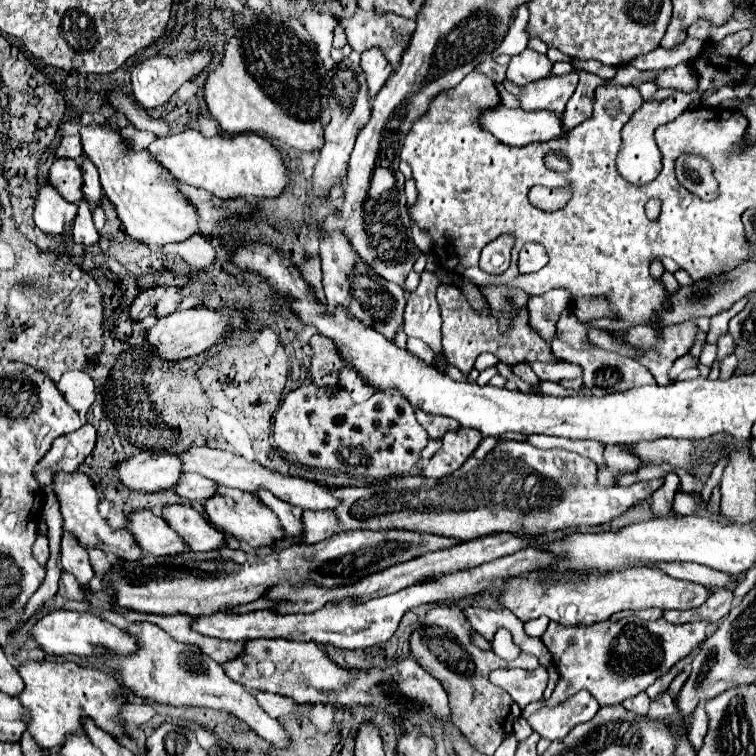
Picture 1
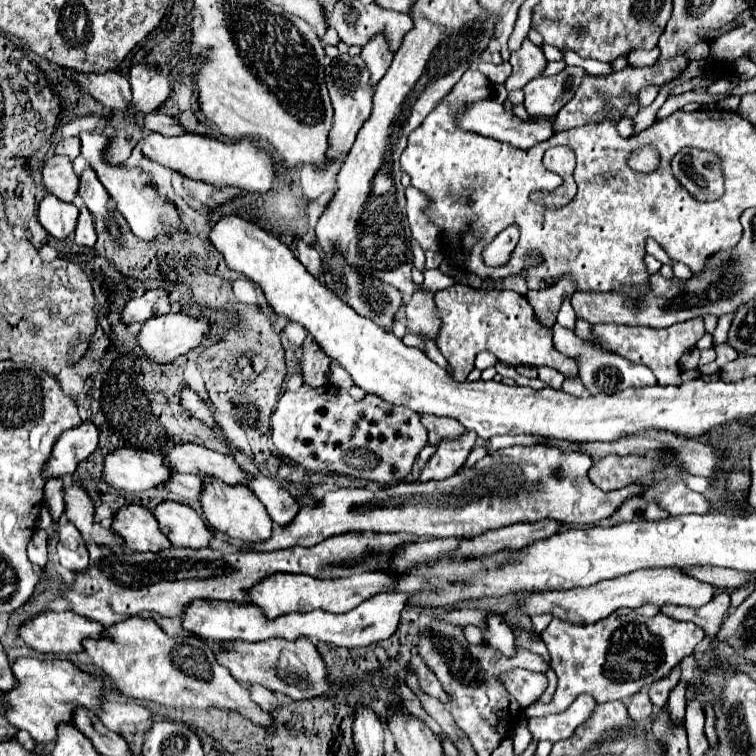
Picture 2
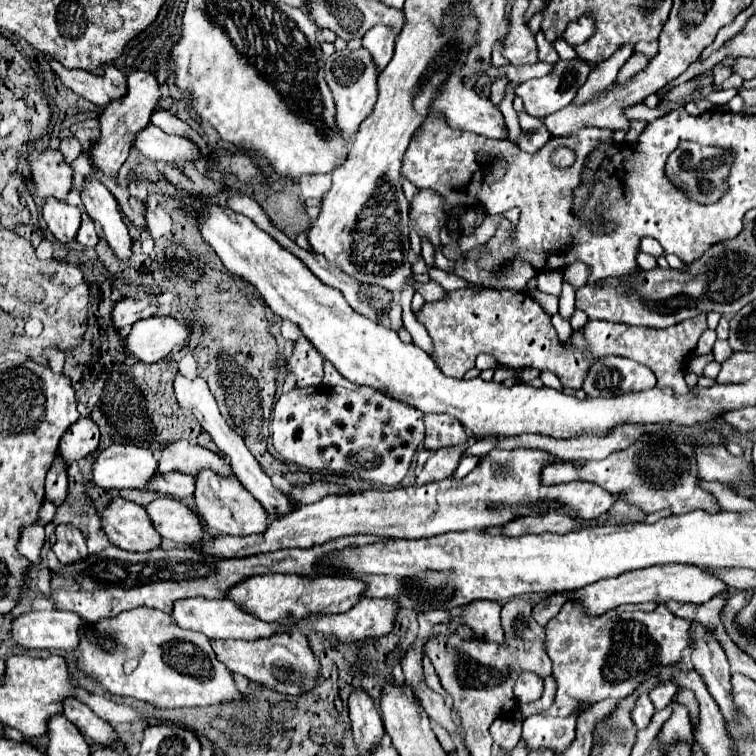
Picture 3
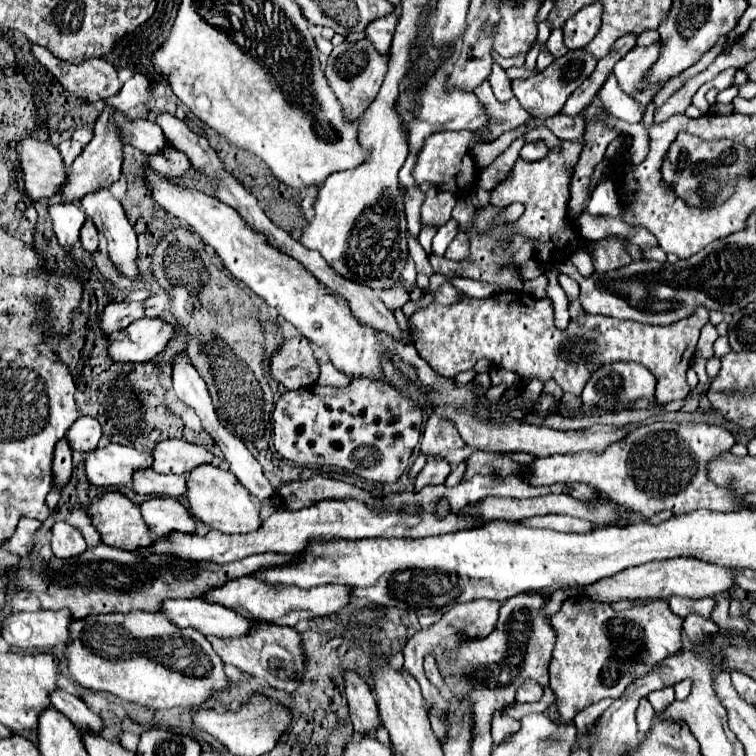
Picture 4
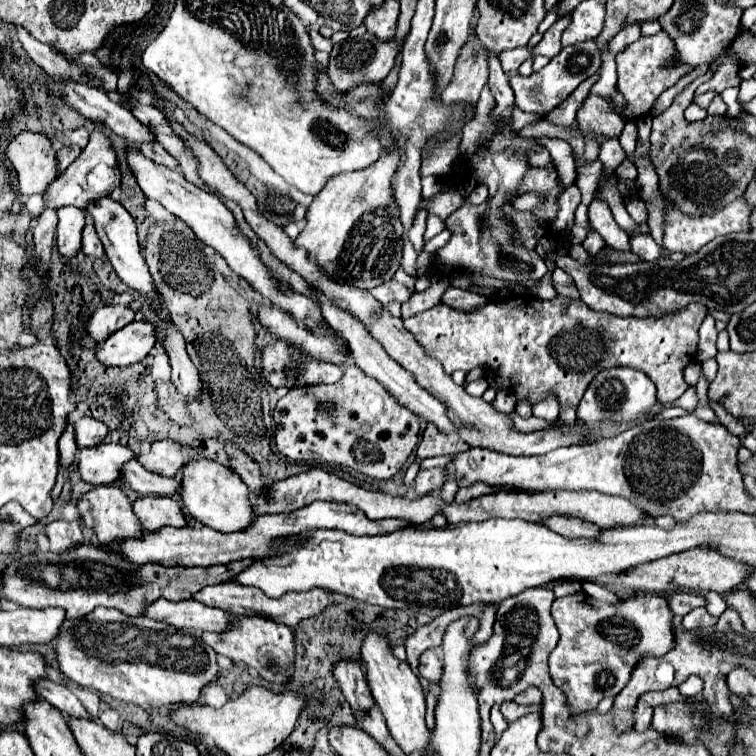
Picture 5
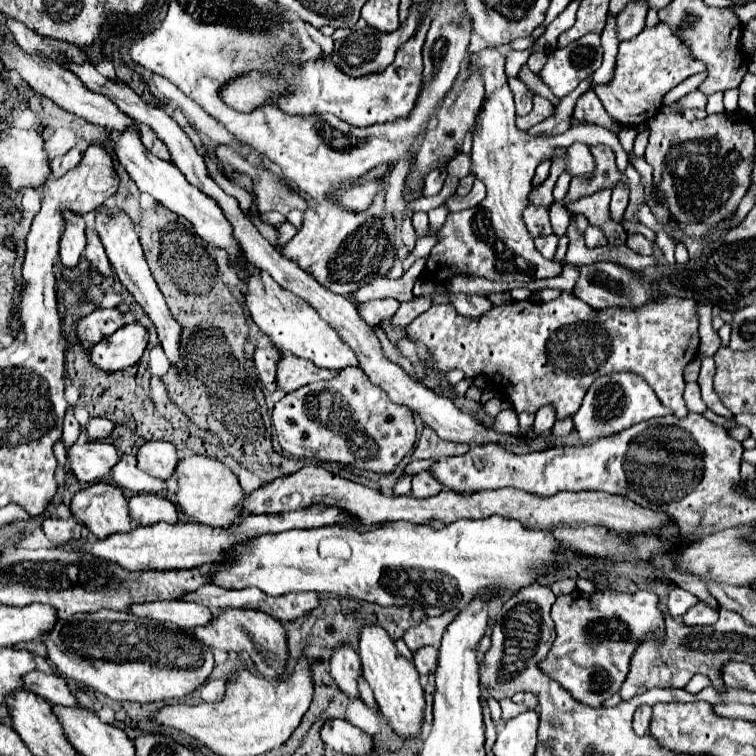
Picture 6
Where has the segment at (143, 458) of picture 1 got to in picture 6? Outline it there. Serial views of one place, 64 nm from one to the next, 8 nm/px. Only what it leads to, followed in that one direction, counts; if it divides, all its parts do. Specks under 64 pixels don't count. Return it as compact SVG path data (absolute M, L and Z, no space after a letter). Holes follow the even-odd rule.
M74 442L66 450L66 458L72 474L80 482L90 484L110 478L110 470L118 460L118 452L108 442Z

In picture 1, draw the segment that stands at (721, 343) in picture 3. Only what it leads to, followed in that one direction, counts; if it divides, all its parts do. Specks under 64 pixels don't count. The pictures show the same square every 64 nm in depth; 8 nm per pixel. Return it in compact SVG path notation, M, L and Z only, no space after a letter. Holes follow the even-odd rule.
M736 352L728 354L726 358L722 358L722 360L720 360L720 378L728 378L728 376L734 372L736 364L738 364L738 356L736 356Z

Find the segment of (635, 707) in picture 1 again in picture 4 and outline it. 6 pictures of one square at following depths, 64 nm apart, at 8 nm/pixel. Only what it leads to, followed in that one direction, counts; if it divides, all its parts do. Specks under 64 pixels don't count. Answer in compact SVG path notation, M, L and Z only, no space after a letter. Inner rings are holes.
M642 698L640 706L636 710L636 720L638 720L638 732L640 734L648 732L650 724L652 724L652 718L654 718L654 708L652 708L652 704L646 698Z

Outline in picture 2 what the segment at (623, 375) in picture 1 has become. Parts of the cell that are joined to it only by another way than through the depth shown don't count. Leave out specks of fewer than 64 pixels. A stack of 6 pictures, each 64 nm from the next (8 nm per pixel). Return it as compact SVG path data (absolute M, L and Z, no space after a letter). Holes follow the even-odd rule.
M560 324L552 326L554 330L554 346L560 352L570 352L576 360L580 360L580 380L586 386L586 390L590 394L614 394L618 390L624 390L628 386L634 388L644 388L644 386L652 386L654 384L654 374L642 366L642 364L634 364L614 352L600 352L598 348L594 348L590 342L584 342L582 338L576 338L574 332L570 328L564 328Z

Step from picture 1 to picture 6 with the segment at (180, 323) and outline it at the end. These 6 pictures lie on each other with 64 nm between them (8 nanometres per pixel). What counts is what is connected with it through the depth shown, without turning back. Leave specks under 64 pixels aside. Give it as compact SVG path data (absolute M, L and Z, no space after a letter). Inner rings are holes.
M126 324L92 346L88 356L96 368L104 372L116 372L136 364L142 358L146 344L146 330L140 324Z

